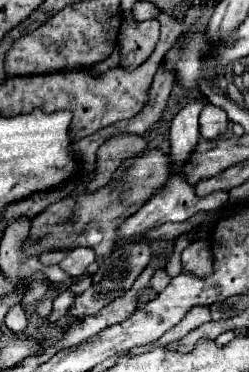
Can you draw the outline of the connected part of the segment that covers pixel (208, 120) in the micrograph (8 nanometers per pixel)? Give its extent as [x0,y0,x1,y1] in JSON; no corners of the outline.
[200,103,228,138]

